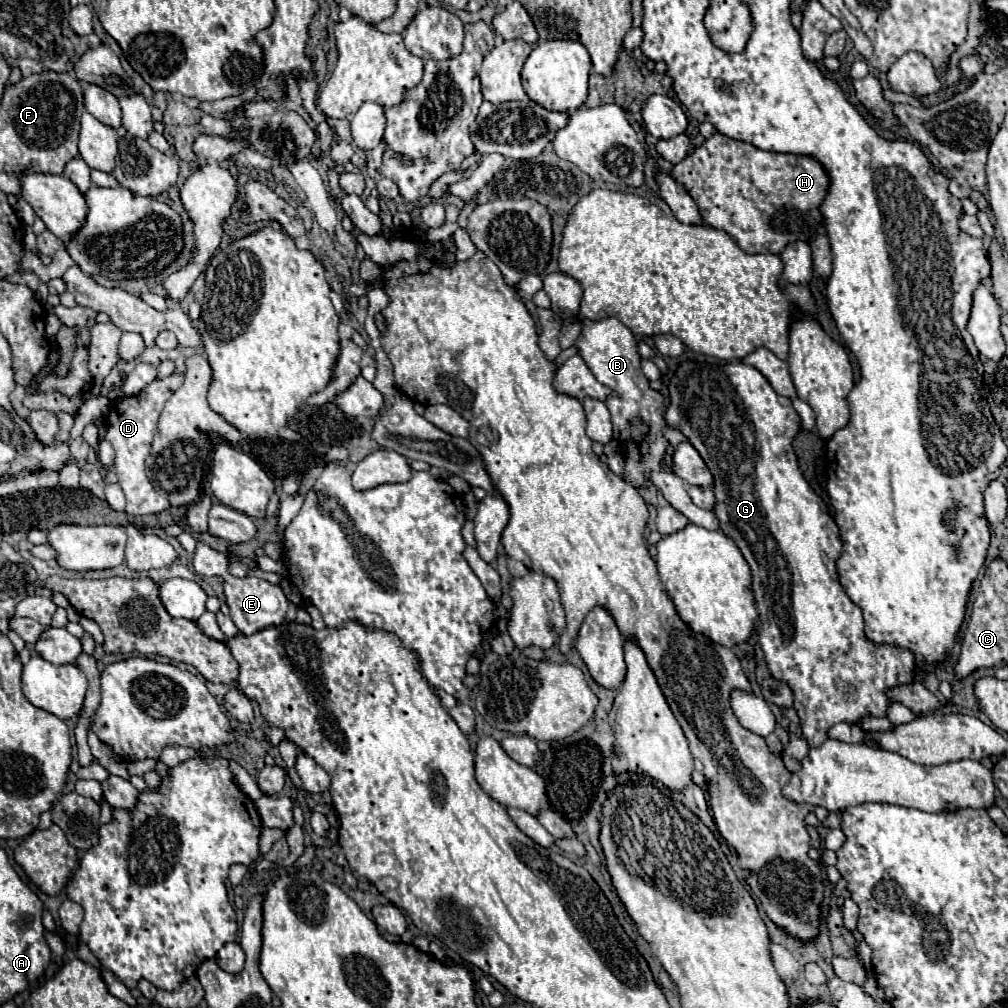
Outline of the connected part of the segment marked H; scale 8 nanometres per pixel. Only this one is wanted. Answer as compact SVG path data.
M716 132L670 174L694 198L704 222L724 230L748 254L780 254L786 244L812 242L824 224L820 206L830 178L810 156L766 152Z

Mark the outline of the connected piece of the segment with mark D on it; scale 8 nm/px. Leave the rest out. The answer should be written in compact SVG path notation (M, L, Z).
M172 372L166 378L154 378L138 394L118 398L116 408L110 408L106 414L108 430L106 430L104 438L114 446L114 452L116 452L116 458L114 458L112 466L108 466L108 470L112 470L118 476L118 484L122 486L122 490L126 494L126 512L128 514L158 514L158 512L170 508L170 502L154 490L152 482L146 476L146 456L150 454L150 444L156 434L158 416L160 416L166 400L182 386L182 382L184 382L182 372Z

